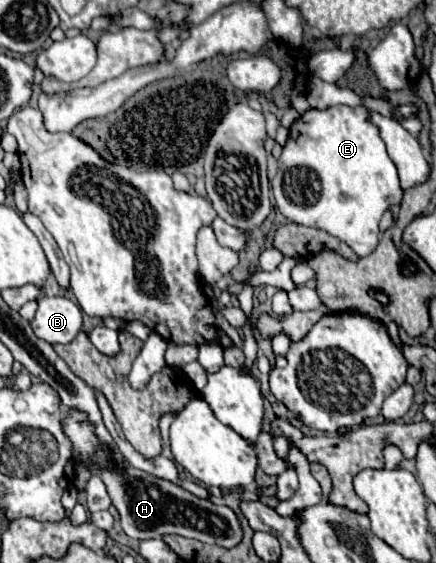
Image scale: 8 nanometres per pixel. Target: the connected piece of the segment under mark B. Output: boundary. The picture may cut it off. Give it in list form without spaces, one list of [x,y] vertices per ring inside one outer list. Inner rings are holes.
[[[44,295],[38,297],[38,309],[30,325],[36,337],[50,345],[70,343],[82,327],[82,313],[80,307],[74,305],[68,297]]]

